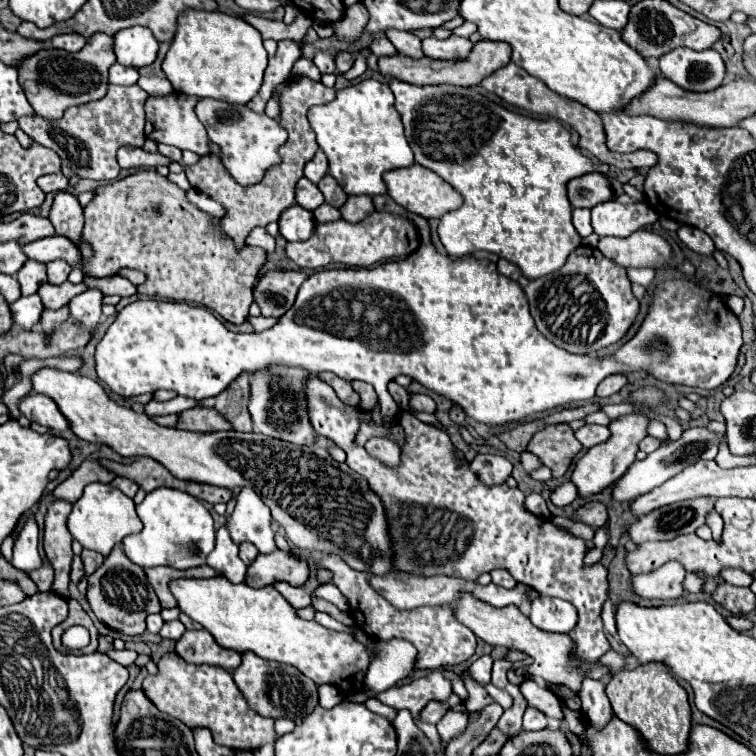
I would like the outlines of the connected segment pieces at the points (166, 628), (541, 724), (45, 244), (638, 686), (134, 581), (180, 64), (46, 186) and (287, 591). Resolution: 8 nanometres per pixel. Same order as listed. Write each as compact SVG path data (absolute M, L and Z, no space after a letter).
M172 620L172 622L164 622L164 626L160 630L160 636L170 638L170 640L180 640L184 632L186 632L184 624L180 620Z
M528 708L524 714L524 730L544 730L546 722L548 718L536 708Z
M48 236L48 238L40 238L34 240L26 246L22 246L24 254L36 262L52 262L52 260L66 260L72 268L80 268L80 252L76 248L76 244L64 236Z
M642 664L632 672L618 672L606 684L614 714L630 724L642 738L644 746L656 754L682 754L688 750L692 728L692 710L686 690L664 668L664 664Z
M114 546L114 550L104 558L102 566L92 576L88 576L86 598L102 624L126 636L142 634L146 630L146 616L162 610L154 588L146 580L144 568L128 560L122 546Z
M184 10L176 22L176 36L162 62L166 78L176 92L248 104L262 86L268 54L260 32L238 16L206 10Z
M54 172L54 174L46 174L42 178L38 178L38 186L44 192L60 192L68 188L68 178L62 172Z
M276 582L274 588L294 606L294 608L304 608L304 606L310 606L310 594L300 586L290 586L286 582Z

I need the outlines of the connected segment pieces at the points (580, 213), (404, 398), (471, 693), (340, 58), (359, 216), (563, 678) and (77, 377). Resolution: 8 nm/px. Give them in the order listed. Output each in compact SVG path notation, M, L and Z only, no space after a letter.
M577 208L572 211L572 223L576 232L586 238L592 234L591 212L590 209Z
M390 382L390 384L388 384L388 390L390 390L394 402L396 402L404 412L412 412L412 408L410 408L410 394L408 394L402 386L398 386L396 382Z
M467 671L463 672L462 678L464 684L466 684L466 689L468 692L468 698L464 703L464 706L469 713L480 711L484 708L484 706L494 702L483 687L474 681Z
M340 52L340 54L336 54L336 72L338 72L338 74L348 72L348 70L352 68L352 64L354 64L352 54L348 54L348 52Z
M348 196L346 204L340 208L340 212L346 222L360 222L368 214L374 212L374 204L372 204L370 196Z
M464 594L456 606L456 618L460 622L464 622L484 642L488 642L492 646L506 646L510 650L520 650L520 652L528 654L534 660L530 666L532 668L530 672L534 678L542 678L548 684L566 686L566 688L574 690L574 694L580 694L580 684L584 678L602 680L610 674L610 668L600 662L580 662L576 668L572 668L570 666L570 658L572 658L572 650L574 650L572 638L568 634L552 634L552 632L544 632L544 630L536 628L528 620L528 616L524 616L516 606L492 608L490 604L484 604L484 602Z
M40 368L32 374L32 390L50 396L64 418L70 424L70 430L86 440L86 442L100 442L108 444L120 456L150 456L164 464L176 478L180 480L194 480L212 486L222 486L230 490L240 490L250 486L256 494L264 500L264 504L272 510L272 518L286 530L288 540L304 550L312 552L336 552L350 568L366 572L366 574L386 574L392 572L392 548L388 538L388 526L384 518L382 500L370 490L364 476L352 472L346 464L336 462L324 448L320 446L296 446L284 440L276 440L264 434L244 434L244 432L186 432L178 428L164 428L152 422L144 412L134 412L128 406L116 404L104 388L82 374L72 374L56 368Z

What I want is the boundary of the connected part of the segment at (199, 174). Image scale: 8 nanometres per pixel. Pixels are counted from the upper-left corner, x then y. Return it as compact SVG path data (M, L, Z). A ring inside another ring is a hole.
M300 78L298 82L292 82L288 88L282 88L282 92L280 92L280 108L282 108L280 124L290 132L290 138L280 148L282 162L278 166L270 168L260 184L254 184L248 188L236 184L230 178L230 174L224 170L224 166L216 154L206 154L196 164L186 166L186 178L190 180L190 184L198 192L204 192L206 196L224 204L224 208L228 210L228 214L224 218L220 218L220 226L236 242L238 248L244 246L244 240L250 234L250 230L254 230L258 226L268 226L270 222L276 222L280 218L280 214L294 204L294 190L296 190L296 182L304 176L304 164L308 160L312 160L312 156L318 152L316 136L308 124L306 112L308 112L308 108L312 108L316 104L332 102L334 96L336 96L334 88L328 88L322 82L314 82L310 78Z

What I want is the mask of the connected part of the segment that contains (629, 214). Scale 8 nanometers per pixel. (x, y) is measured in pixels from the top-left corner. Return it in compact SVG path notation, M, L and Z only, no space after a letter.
M608 200L596 204L592 208L592 224L594 234L598 236L630 236L642 226L654 224L659 218L646 202L638 204L620 204L616 200Z

